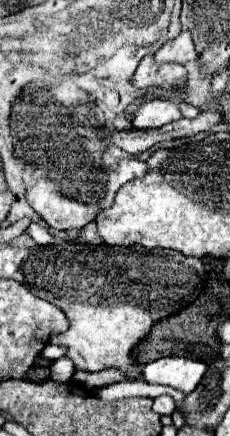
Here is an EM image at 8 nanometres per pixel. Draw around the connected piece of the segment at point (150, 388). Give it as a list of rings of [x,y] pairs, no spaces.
[[[124,380],[124,382],[116,382],[116,384],[108,384],[102,388],[96,388],[94,394],[102,400],[122,400],[122,398],[132,398],[132,396],[150,396],[150,398],[158,398],[160,394],[170,394],[178,408],[184,400],[184,394],[180,394],[178,390],[168,390],[168,386],[156,386],[156,384],[148,384],[144,380]]]

